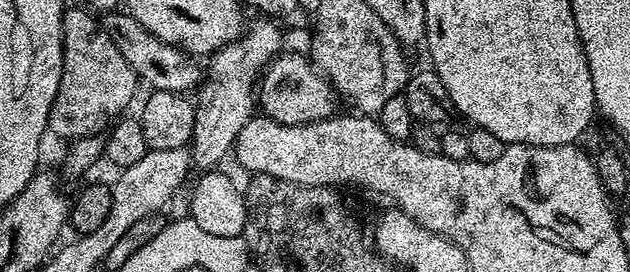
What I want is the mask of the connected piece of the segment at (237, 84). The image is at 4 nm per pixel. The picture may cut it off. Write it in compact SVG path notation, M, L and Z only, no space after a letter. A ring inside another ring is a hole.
M274 19L260 20L264 21L254 21L251 25L249 22L242 36L209 54L210 70L205 70L204 80L197 90L199 93L194 110L192 161L197 168L199 165L199 170L209 171L221 166L221 161L233 150L238 132L255 116L256 86L260 74L283 52L282 29L278 26L281 24Z

